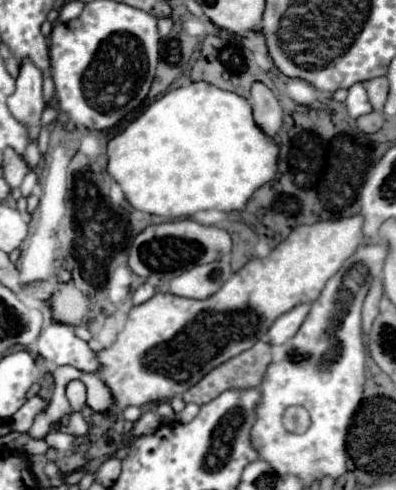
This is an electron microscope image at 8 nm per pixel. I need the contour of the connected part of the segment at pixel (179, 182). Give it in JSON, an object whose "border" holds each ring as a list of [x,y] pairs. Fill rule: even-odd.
{"border":[[[193,82],[189,86],[183,86],[183,88],[175,88],[167,94],[163,94],[161,98],[157,98],[155,102],[151,102],[147,106],[147,110],[137,118],[133,120],[119,136],[111,138],[107,142],[107,156],[109,156],[109,164],[107,164],[107,172],[115,178],[115,182],[121,186],[123,194],[125,194],[125,200],[141,210],[141,212],[147,212],[147,214],[155,214],[155,216],[161,216],[161,218],[185,218],[185,216],[191,216],[199,210],[223,210],[223,212],[231,212],[231,210],[241,210],[245,206],[245,202],[251,198],[251,194],[263,186],[265,182],[273,180],[275,178],[275,172],[277,172],[277,156],[279,156],[279,148],[265,138],[265,134],[261,134],[261,130],[257,130],[255,122],[253,122],[253,116],[251,116],[251,106],[247,100],[243,100],[241,96],[233,94],[233,92],[225,92],[225,90],[219,90],[215,88],[213,84],[207,84],[207,82]]]}

